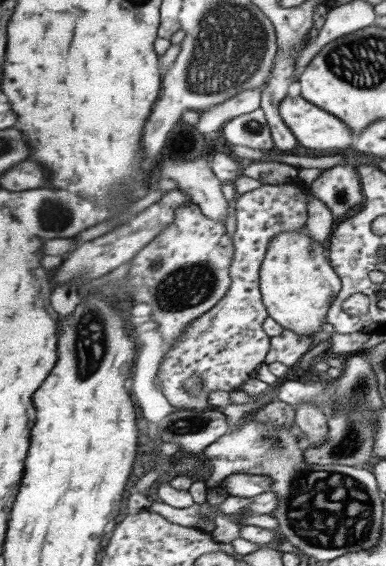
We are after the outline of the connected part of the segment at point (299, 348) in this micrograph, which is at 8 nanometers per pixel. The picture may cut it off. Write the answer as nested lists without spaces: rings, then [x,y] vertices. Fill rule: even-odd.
[[[283,329],[281,334],[269,339],[267,355],[265,355],[263,362],[267,365],[271,362],[280,362],[286,367],[290,367],[299,361],[301,355],[311,345],[311,338],[305,338],[305,335],[295,334],[291,330]]]

